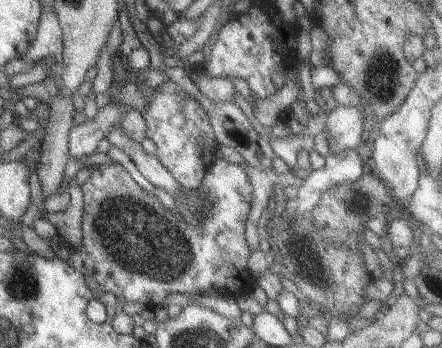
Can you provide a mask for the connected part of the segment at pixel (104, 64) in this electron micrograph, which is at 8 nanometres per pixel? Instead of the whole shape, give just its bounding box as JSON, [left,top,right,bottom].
[91,24,122,95]

